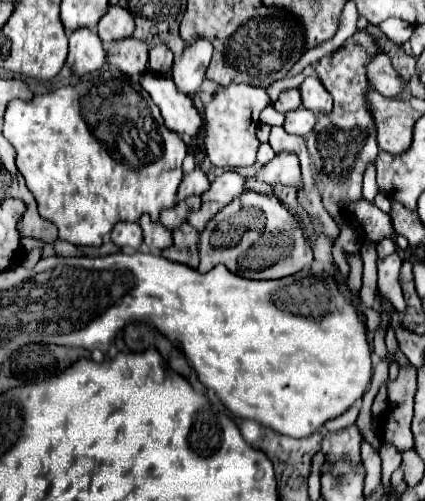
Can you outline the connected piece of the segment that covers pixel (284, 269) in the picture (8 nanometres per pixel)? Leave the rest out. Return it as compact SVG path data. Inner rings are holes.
M245 191L207 223L201 233L199 259L203 273L223 263L231 273L245 279L281 279L309 267L313 253L299 223L275 195Z

